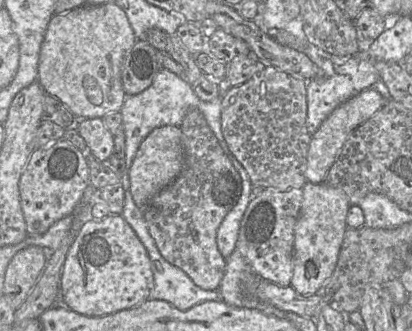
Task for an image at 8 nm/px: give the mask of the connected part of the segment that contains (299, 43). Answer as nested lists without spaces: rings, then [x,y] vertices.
[[[300,17],[291,21],[285,29],[270,29],[268,35],[272,35],[272,32],[275,32],[274,39],[277,42],[306,54],[320,69],[324,61],[340,64],[341,59],[348,59],[327,53],[311,43],[303,31]]]

